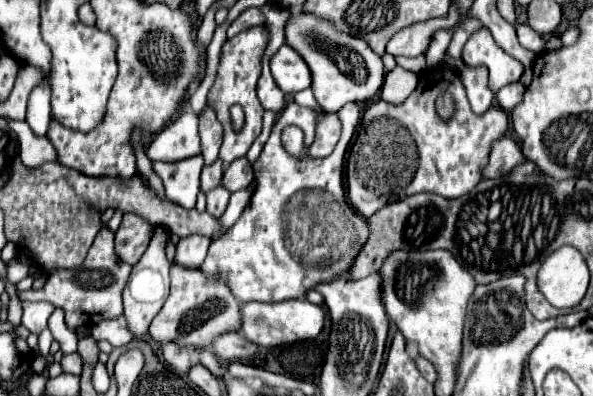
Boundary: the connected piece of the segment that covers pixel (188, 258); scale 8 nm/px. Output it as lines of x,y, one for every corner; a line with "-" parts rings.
191,234
187,238
181,238
177,242
177,252
173,258
173,264
187,266
187,268
199,268
207,256
211,240
203,235

